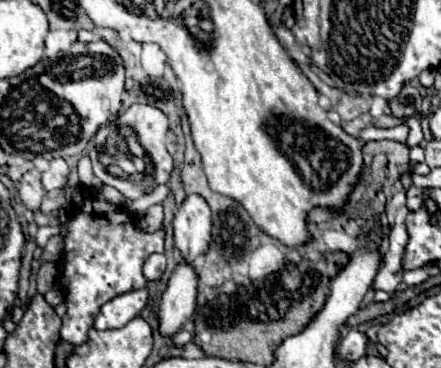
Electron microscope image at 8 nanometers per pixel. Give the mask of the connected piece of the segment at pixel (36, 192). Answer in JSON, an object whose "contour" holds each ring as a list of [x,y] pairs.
{"contour":[[[32,169],[32,171],[24,173],[24,177],[18,183],[18,193],[20,193],[22,203],[30,211],[40,209],[40,203],[42,203],[42,197],[46,195],[46,191],[44,191],[44,187],[40,183],[40,171],[38,169]]]}

